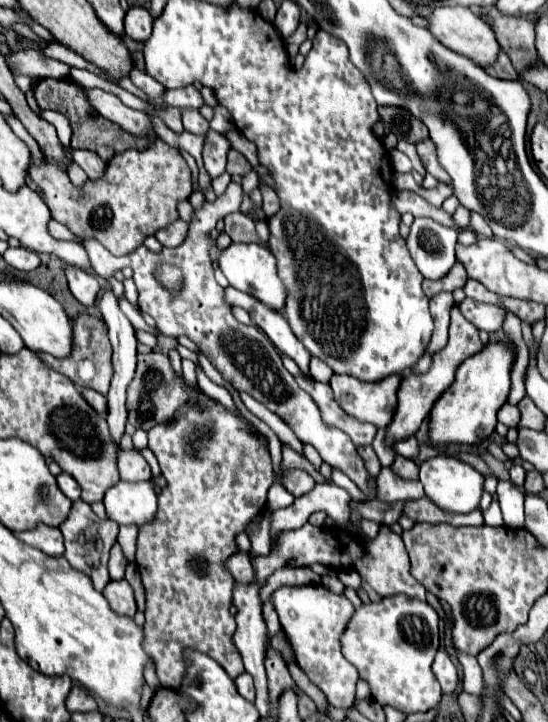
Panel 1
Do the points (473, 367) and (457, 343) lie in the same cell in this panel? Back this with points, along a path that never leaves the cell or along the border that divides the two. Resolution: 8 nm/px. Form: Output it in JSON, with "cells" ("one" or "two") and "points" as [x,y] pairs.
{"cells":"two","points":[[429,416],[434,402],[452,385],[456,370],[464,363],[464,360],[481,352],[483,346]]}

